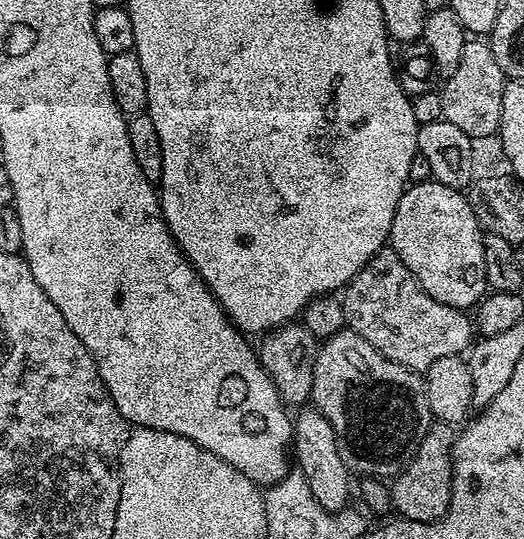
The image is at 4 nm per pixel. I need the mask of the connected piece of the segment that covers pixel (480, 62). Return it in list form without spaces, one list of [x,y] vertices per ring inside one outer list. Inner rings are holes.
[[[468,39],[462,48],[458,67],[443,84],[444,89],[439,90],[443,120],[464,131],[471,139],[495,138],[499,134],[506,78],[502,67],[498,67],[498,59],[494,59],[494,51],[487,40]]]

